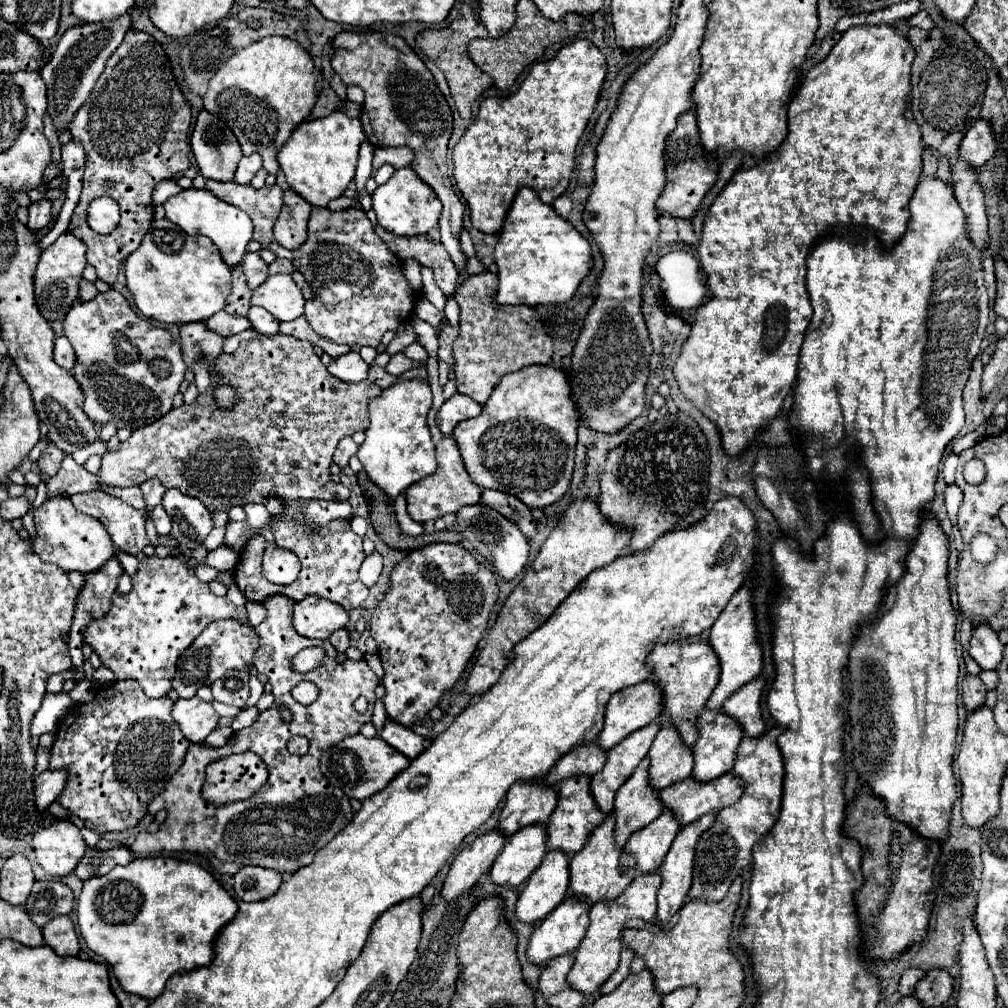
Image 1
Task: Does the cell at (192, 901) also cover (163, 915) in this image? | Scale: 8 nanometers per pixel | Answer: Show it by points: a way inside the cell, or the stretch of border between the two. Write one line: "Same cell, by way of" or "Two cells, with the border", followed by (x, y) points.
Same cell, by way of (182, 899)

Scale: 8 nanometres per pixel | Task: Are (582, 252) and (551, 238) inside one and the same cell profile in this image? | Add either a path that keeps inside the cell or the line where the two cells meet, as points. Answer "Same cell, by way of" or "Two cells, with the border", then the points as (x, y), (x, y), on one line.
Same cell, by way of (566, 246)

